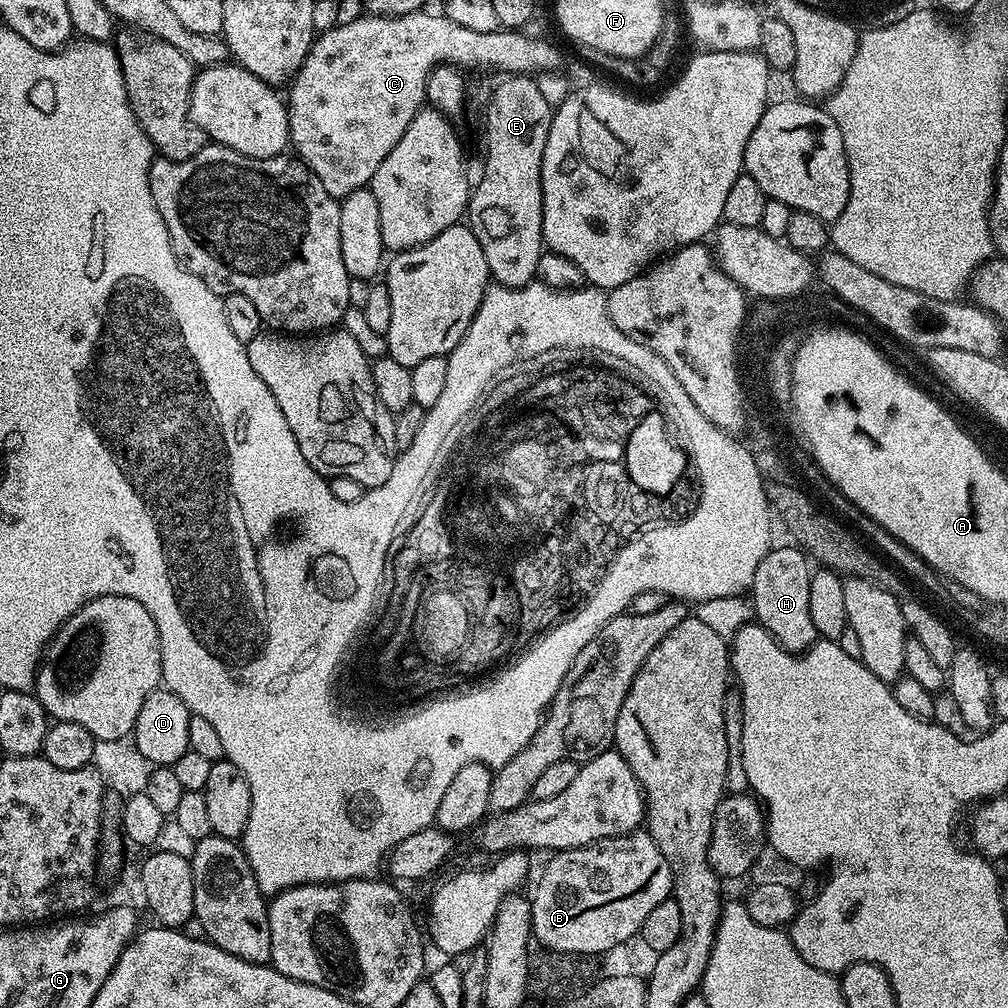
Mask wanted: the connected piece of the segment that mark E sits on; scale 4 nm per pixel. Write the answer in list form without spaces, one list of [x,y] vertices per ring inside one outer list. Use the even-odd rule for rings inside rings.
[[[512,74],[497,86],[492,94],[492,101],[488,104],[488,149],[484,152],[484,173],[480,176],[480,181],[475,181],[468,197],[468,211],[466,213],[467,227],[472,229],[472,233],[478,238],[482,250],[486,254],[486,266],[489,277],[501,288],[522,288],[525,284],[533,283],[538,266],[538,258],[541,252],[545,251],[546,245],[542,234],[542,154],[546,150],[546,138],[550,134],[550,122],[554,108],[542,98],[542,90],[538,90],[535,79],[528,74]]]

